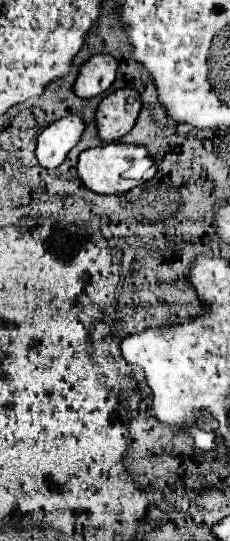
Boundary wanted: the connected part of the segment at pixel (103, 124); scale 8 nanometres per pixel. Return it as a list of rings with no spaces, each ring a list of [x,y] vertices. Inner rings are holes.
[[[123,88],[123,90],[111,92],[101,100],[95,112],[97,136],[103,142],[117,142],[133,128],[139,110],[141,110],[141,98],[135,90]],[[129,98],[135,98],[135,100],[129,102]]]

